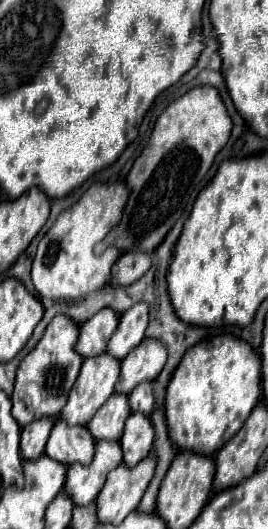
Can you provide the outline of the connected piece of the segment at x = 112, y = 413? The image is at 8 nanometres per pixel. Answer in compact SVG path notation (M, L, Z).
M112 395L100 411L92 417L88 423L88 431L94 437L94 441L120 441L124 419L128 419L128 397L126 395Z

